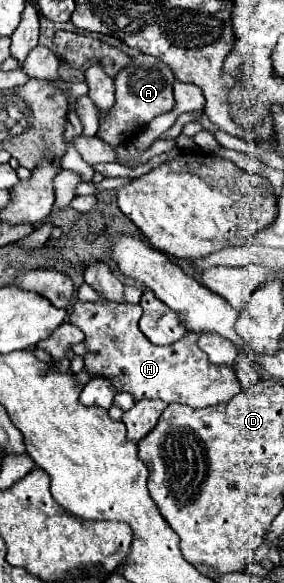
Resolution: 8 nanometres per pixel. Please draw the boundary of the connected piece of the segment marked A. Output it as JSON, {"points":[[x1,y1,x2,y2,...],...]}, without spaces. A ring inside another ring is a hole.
{"points":[[139,55,133,59,133,65,125,67,115,77,115,105,107,119,99,125,97,137,109,145,119,145,131,139,137,131,141,131,151,119,161,113,173,109,173,81,175,75,171,69,151,55]]}

